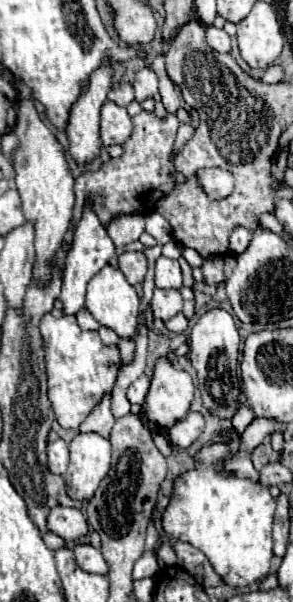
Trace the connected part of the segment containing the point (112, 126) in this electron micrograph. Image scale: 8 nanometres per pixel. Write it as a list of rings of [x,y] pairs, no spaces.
[[[106,100],[100,116],[100,138],[104,146],[124,144],[132,134],[132,120],[126,108]]]

